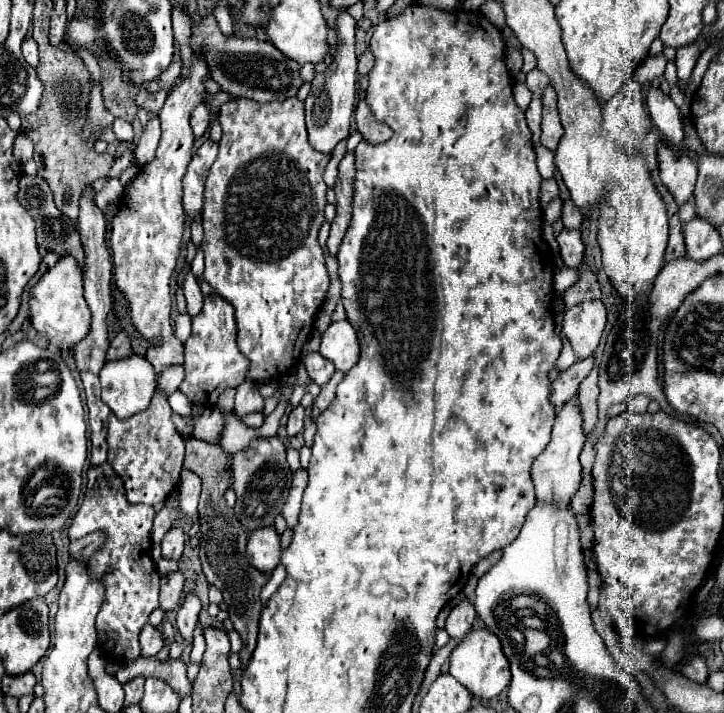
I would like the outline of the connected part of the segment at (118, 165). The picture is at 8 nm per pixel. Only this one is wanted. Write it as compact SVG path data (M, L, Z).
M128 150L128 152L124 152L120 158L116 158L116 162L114 162L112 170L110 170L110 178L120 176L120 172L126 170L126 168L132 164L132 160L134 160L134 152L132 152L132 150Z

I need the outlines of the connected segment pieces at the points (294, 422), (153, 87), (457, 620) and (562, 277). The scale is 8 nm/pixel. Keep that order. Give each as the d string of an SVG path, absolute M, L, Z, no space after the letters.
M298 406L296 410L290 412L290 416L288 416L288 436L296 436L302 430L302 418L304 418L302 406Z
M176 60L176 62L172 62L156 80L152 80L152 82L148 82L148 86L146 86L146 90L148 92L158 92L158 90L170 90L172 86L174 86L174 82L180 78L180 70L182 70L182 62L180 60Z
M464 600L462 604L458 604L456 608L452 608L448 620L446 620L446 632L450 634L450 638L454 638L456 642L462 642L466 638L466 632L472 630L476 620L476 612L472 602Z
M564 268L562 272L556 272L554 275L554 291L563 294L576 283L576 280L578 280L578 272L572 268Z

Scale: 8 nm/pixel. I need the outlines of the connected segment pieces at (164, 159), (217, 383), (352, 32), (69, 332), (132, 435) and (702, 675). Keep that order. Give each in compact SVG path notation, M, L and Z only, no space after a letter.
M204 50L192 54L192 66L188 76L168 94L158 118L162 124L162 138L156 150L154 162L144 166L134 182L134 188L124 196L124 212L112 220L110 248L114 258L114 284L124 292L130 302L130 316L140 334L150 340L146 358L154 366L156 374L172 364L182 364L182 342L174 336L170 324L170 276L176 266L184 232L184 208L182 208L182 176L192 160L194 134L188 124L192 110L206 102L206 80L210 78L210 66L204 62Z
M214 294L204 298L204 306L198 316L192 318L192 334L184 344L184 382L180 392L188 396L192 404L216 404L224 388L240 386L248 372L248 358L236 346L236 322L234 308Z
M340 12L336 18L336 36L338 36L338 46L334 52L332 62L326 66L324 72L318 72L312 80L310 94L304 102L306 108L306 128L308 128L308 140L310 144L324 152L332 154L334 146L348 138L348 128L350 128L352 112L356 103L356 22L348 12Z
M72 256L60 258L58 264L50 268L30 290L30 320L38 334L42 334L48 344L58 350L70 350L86 338L86 332L90 330L90 308L84 300L82 270Z
M160 392L154 394L152 404L144 412L134 414L130 420L118 420L114 414L110 416L108 462L122 478L130 504L162 504L178 486L184 460L184 442L178 436L170 416L172 410L168 406L168 400Z
M692 658L690 660L690 664L686 664L684 668L682 668L682 672L684 672L684 676L686 678L690 678L690 680L694 680L694 682L698 682L698 684L706 684L706 680L708 680L708 668L706 668L706 662L704 662L704 658Z

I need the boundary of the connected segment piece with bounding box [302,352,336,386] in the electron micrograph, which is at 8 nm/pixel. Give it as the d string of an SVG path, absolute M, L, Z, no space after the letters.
M312 352L312 354L306 354L304 356L304 360L302 360L304 364L306 364L306 370L308 370L308 376L318 384L318 386L322 386L322 384L326 384L330 378L332 378L332 374L334 374L334 364L332 362L328 362L324 356L320 356L318 352Z

